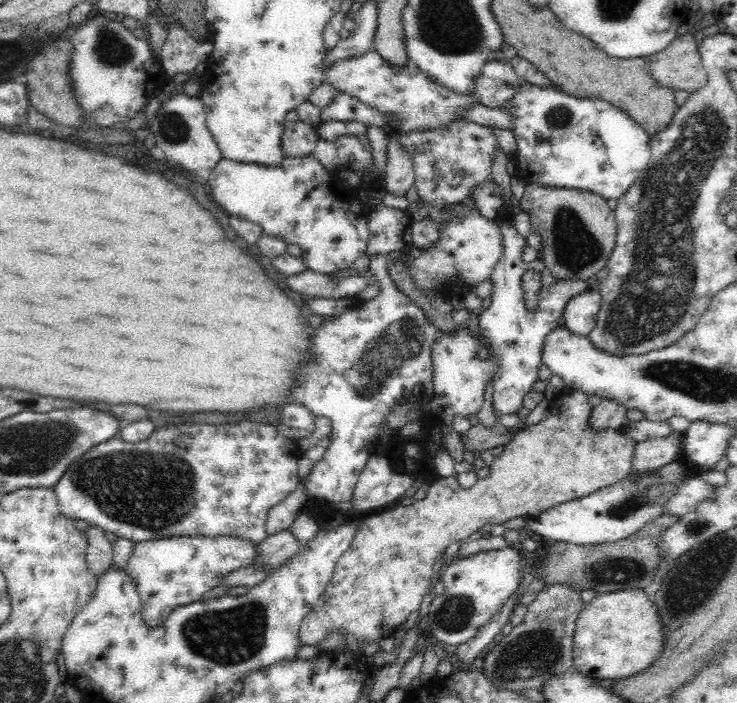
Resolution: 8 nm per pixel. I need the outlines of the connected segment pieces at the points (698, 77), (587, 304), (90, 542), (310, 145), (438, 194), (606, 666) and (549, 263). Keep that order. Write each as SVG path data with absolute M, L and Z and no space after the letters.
M693 29L679 38L676 37L666 48L645 58L649 66L648 71L659 86L671 88L675 91L685 90L688 94L706 86L707 72L701 63L698 49L696 49L697 42L692 37L692 32L696 30Z
M584 291L573 296L563 312L565 327L578 335L589 335L596 326L602 295L596 291Z
M94 525L86 527L82 530L82 534L86 537L85 557L87 564L90 572L98 577L110 564L113 564L113 538L100 527Z
M298 118L285 124L280 136L280 147L285 158L308 158L313 156L319 139L314 125Z
M456 121L445 129L398 135L415 168L415 188L433 209L467 199L474 184L489 178L495 152L500 149L493 129L475 122Z
M650 590L607 592L585 603L575 624L574 670L590 679L625 679L649 669L665 647L664 625Z
M530 183L521 198L521 210L528 213L531 228L541 240L541 258L555 279L587 281L608 262L614 246L614 211L597 192Z

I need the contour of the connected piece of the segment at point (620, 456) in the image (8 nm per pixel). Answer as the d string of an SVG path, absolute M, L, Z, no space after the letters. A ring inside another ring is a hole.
M568 389L563 391L560 395L556 397L556 402L558 402L557 407L550 407L549 413L546 416L546 419L542 420L536 426L531 428L521 429L517 434L513 436L511 441L505 446L505 450L499 456L495 458L493 462L490 473L487 477L483 479L478 479L476 484L468 490L463 490L456 480L456 477L453 475L449 477L442 477L441 479L432 483L428 489L428 495L424 500L415 501L413 504L408 506L397 505L394 506L394 510L390 512L389 510L384 510L378 516L371 516L366 518L364 522L359 522L356 526L356 532L354 532L354 538L350 548L347 548L346 552L338 559L338 562L335 564L335 569L328 583L328 586L324 589L321 599L314 605L314 608L305 616L300 628L300 640L301 644L306 646L319 646L322 640L327 638L327 635L331 633L348 633L348 635L353 635L354 638L359 643L379 643L381 640L393 637L395 631L399 626L406 622L409 614L416 612L420 609L420 604L422 604L422 599L426 594L429 594L432 591L432 586L434 584L433 579L433 565L434 563L442 558L442 554L445 552L446 548L450 546L453 542L464 543L466 540L477 537L482 533L482 527L485 524L490 524L494 526L495 524L504 524L508 522L511 518L518 518L522 516L525 518L535 517L539 514L549 511L550 508L558 506L559 504L565 503L569 500L579 499L584 496L589 496L602 488L607 488L613 484L616 484L622 479L626 479L628 474L631 474L631 468L633 467L633 456L635 451L636 443L626 437L622 433L621 429L616 430L605 430L605 431L592 431L589 426L589 417L590 411L593 406L589 403L588 395L583 394L582 392L576 392L574 390ZM382 522L386 526L386 530L390 530L392 534L390 536L382 536Z

